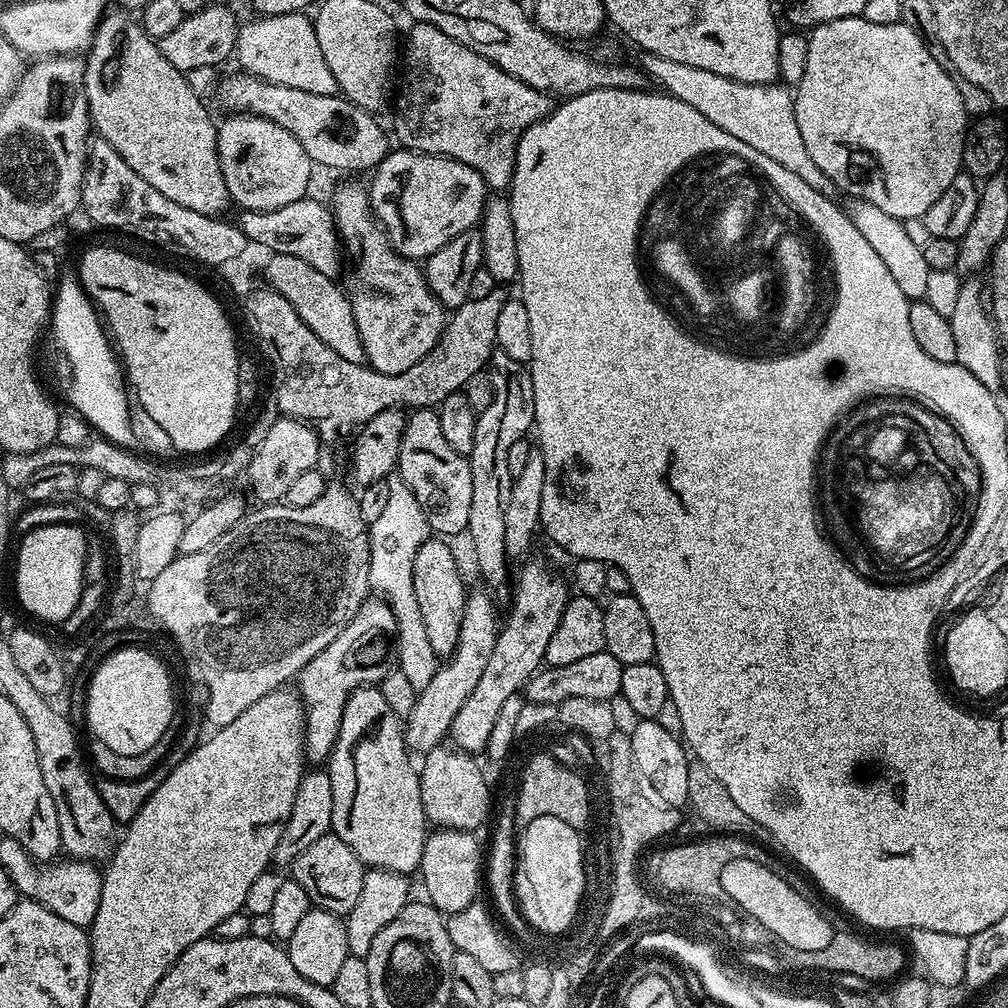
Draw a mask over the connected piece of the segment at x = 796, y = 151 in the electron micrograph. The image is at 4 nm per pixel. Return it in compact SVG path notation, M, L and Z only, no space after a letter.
M643 51L638 61L639 67L649 76L654 76L665 86L665 91L688 106L693 106L700 114L714 122L719 129L734 135L739 141L773 158L780 166L798 174L802 182L820 188L820 184L833 184L818 166L814 166L814 158L806 154L806 146L802 142L802 130L798 130L793 95L780 84L750 84L714 74L710 70L701 70L685 63L670 62L652 52Z

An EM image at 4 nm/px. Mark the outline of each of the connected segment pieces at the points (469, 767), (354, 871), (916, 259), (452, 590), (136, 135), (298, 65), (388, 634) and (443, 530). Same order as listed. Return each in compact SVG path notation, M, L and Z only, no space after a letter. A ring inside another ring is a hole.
M441 746L430 750L424 757L424 768L419 769L420 793L425 817L436 823L440 830L472 832L488 816L492 796L481 765L473 755L455 746Z
M331 830L318 838L318 842L310 842L310 846L306 846L306 850L302 850L302 854L298 854L296 861L290 866L291 879L306 890L313 905L341 918L347 917L348 912L354 910L358 898L362 898L365 871L366 866L360 861L358 854L354 854L354 850L350 850L350 846L346 846L346 842L342 842L342 838L338 838Z
M848 196L842 204L842 212L848 216L852 227L858 230L858 234L862 236L870 244L874 254L878 254L878 258L882 258L883 265L886 270L890 270L894 282L898 288L902 290L905 297L909 300L923 299L926 292L926 278L930 275L926 260L922 258L922 247L907 232L905 221L894 218L890 214L886 214L886 210L878 210L878 206L874 206L874 202L866 202L857 196Z
M429 538L418 546L418 554L414 554L414 598L418 598L418 607L422 610L422 622L426 625L426 638L430 638L430 646L434 646L436 655L448 658L458 646L458 630L462 626L462 614L464 613L464 602L466 599L466 587L464 580L460 577L460 568L456 565L456 556L447 539Z
M105 15L96 26L92 47L87 49L84 65L84 93L88 99L88 115L99 139L105 140L158 194L166 194L170 202L198 210L198 214L225 215L230 197L226 178L222 174L220 155L216 145L217 125L204 109L200 96L188 85L189 77L174 66L162 54L159 43L146 35L143 27L128 16Z
M304 12L294 14L278 14L277 16L261 16L252 18L248 25L239 29L236 37L235 59L240 59L240 64L245 73L259 76L260 79L271 84L290 86L294 90L306 90L310 94L322 94L323 96L337 95L338 87L335 74L327 65L323 57L322 48L319 46L318 34L315 33L315 26L311 19L307 20Z
M380 598L365 599L355 616L324 650L309 661L298 673L298 695L306 711L303 713L302 743L304 754L313 765L320 766L332 754L340 733L344 707L352 693L365 687L379 685L388 675L388 655L393 655L396 640L396 619L390 606Z
M431 408L415 409L404 421L400 443L398 474L404 484L414 490L414 498L424 505L428 526L433 533L453 538L465 531L470 518L472 493L472 466L469 457L458 454L442 434L439 411Z

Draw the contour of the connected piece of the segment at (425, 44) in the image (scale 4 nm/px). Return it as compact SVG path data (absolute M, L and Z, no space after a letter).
M419 22L413 23L411 25L413 28L408 32L408 41L404 44L404 54L402 50L402 56L405 56L404 60L404 81L400 84L400 97L396 100L396 117L393 118L392 124L396 127L396 136L401 140L403 147L405 149L414 151L414 152L425 152L426 154L430 154L431 156L445 156L446 158L450 158L451 160L457 160L458 162L462 162L466 166L470 166L474 170L478 172L478 174L482 174L482 178L484 179L484 183L488 185L489 189L492 190L508 190L511 189L512 186L512 176L516 173L516 147L518 146L518 142L522 138L522 134L528 127L532 124L536 124L540 120L543 120L545 116L548 115L549 112L552 111L554 104L553 101L550 102L549 93L547 92L539 92L534 88L534 86L528 86L526 82L522 82L518 78L514 78L514 74L506 74L506 70L502 70L499 68L494 62L490 62L486 58L482 58L482 54L478 54L474 50L470 50L470 46L462 46L462 42L458 42L454 38L450 38L450 34L442 34L442 30L438 30L438 26L432 26L430 24L422 24Z

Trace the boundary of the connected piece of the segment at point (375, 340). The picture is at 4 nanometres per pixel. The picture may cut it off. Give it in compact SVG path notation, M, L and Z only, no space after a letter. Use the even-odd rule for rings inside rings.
M344 184L330 199L330 211L336 222L336 231L345 241L352 240L352 248L356 251L356 260L366 275L372 276L376 284L384 292L364 292L361 296L351 297L354 310L354 322L358 322L358 334L362 338L364 355L367 363L382 374L398 374L402 370L410 370L427 352L440 343L440 336L444 332L446 323L446 309L440 303L424 281L421 265L414 260L408 260L398 255L388 241L388 236L383 228L376 223L376 217L372 214L372 205L368 202L368 193L363 187L356 184Z

